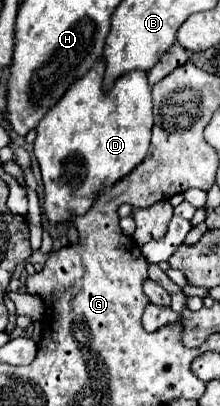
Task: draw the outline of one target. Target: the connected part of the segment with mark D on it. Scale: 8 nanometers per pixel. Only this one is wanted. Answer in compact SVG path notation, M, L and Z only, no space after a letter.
M103 60L93 66L87 76L79 78L65 96L45 114L45 118L37 126L37 140L35 140L35 158L41 166L43 186L45 186L45 200L43 200L43 212L51 224L69 222L73 216L85 214L93 202L97 200L97 194L109 186L113 186L117 180L125 178L125 174L131 174L139 162L149 152L151 144L151 128L153 128L153 112L151 112L151 86L147 84L147 74L141 70L135 70L131 74L121 76L109 92L103 92L103 72L105 64Z

